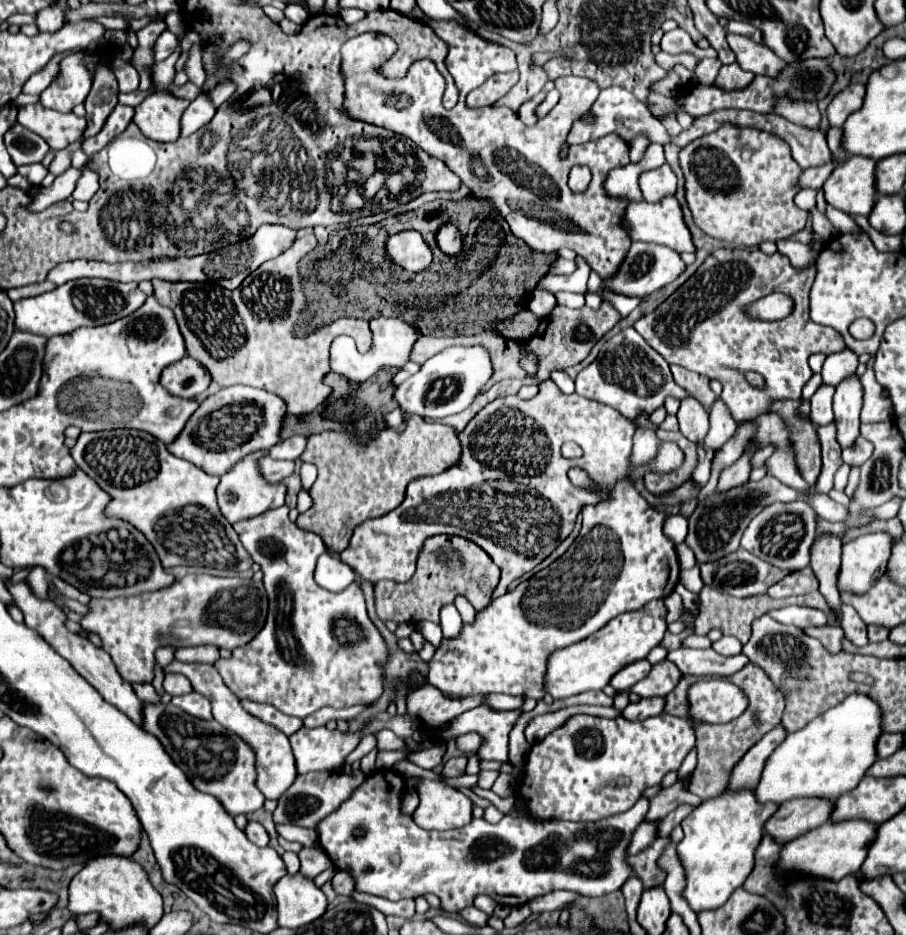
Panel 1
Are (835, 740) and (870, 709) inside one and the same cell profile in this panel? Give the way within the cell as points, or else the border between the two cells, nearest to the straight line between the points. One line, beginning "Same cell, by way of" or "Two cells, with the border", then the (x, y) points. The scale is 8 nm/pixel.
Same cell, by way of (850, 722)

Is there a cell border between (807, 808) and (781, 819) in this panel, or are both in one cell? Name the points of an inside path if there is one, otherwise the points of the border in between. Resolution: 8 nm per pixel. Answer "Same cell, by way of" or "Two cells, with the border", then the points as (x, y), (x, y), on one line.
Same cell, by way of (783, 824)

